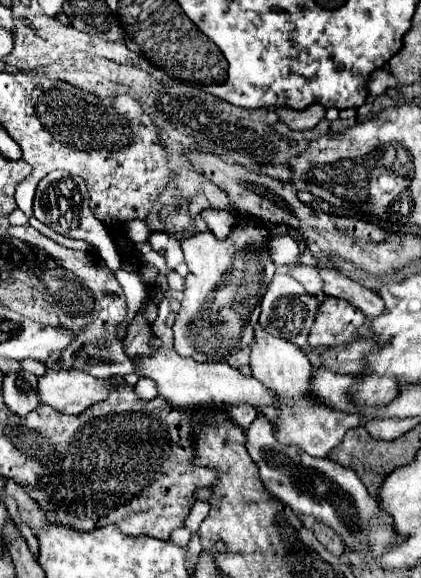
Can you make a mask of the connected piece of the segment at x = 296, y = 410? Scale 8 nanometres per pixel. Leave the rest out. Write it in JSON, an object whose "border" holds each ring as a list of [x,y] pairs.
{"border":[[[256,325],[256,345],[252,347],[250,369],[252,377],[262,381],[264,387],[280,401],[280,415],[272,419],[272,427],[280,443],[296,445],[312,457],[328,457],[332,447],[336,447],[344,439],[346,431],[358,427],[358,415],[328,409],[314,399],[310,391],[312,365],[302,353],[302,349],[284,339],[272,337],[260,325]]]}

